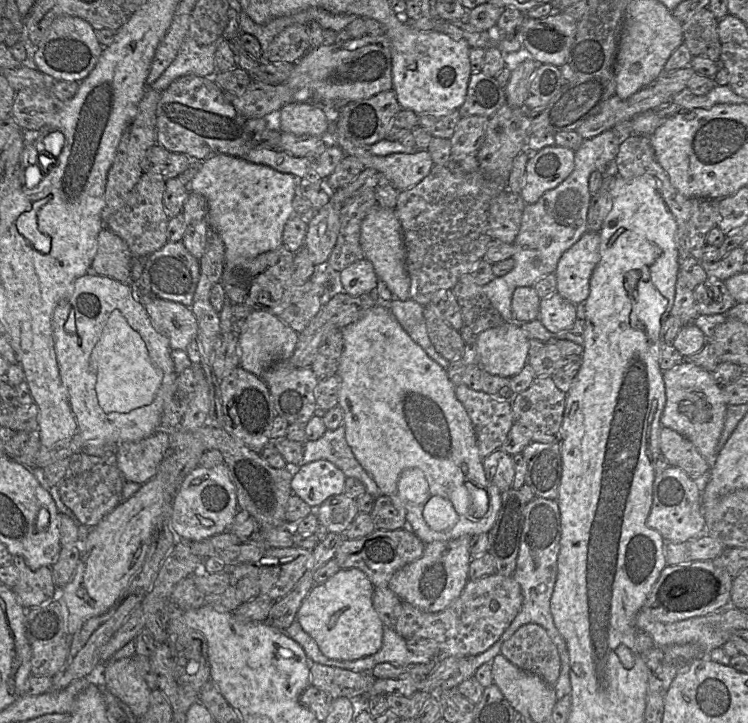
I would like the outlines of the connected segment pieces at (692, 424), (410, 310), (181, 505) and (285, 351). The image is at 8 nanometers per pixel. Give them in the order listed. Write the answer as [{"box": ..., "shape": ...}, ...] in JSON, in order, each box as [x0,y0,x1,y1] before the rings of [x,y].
[{"box":[661,361,728,467],"shape":[[[688,361],[664,371],[663,382],[666,402],[661,415],[661,425],[691,441],[711,467],[718,454],[717,445],[728,407],[722,387],[716,383],[711,372]]]},{"box":[378,296,449,369],"shape":[[[379,296],[378,304],[391,310],[404,331],[414,342],[424,349],[431,359],[437,362],[444,369],[448,368],[449,361],[447,361],[436,351],[429,339],[426,322],[423,315],[424,306],[411,299],[406,301],[392,299],[390,300],[390,303],[381,302],[379,300]]]},{"box":[171,465,238,540],"shape":[[[227,465],[197,466],[184,478],[174,497],[171,528],[180,540],[203,540],[230,530],[238,508],[236,488]]]},{"box":[238,310,298,377],"shape":[[[253,310],[245,319],[244,326],[238,335],[239,366],[260,377],[276,362],[288,360],[295,350],[297,340],[298,333],[275,315],[261,310]]]}]

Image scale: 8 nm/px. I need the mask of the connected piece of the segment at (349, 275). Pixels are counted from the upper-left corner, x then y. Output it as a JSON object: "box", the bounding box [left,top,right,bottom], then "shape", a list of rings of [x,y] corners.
{"box":[340,258,378,297],"shape":[[[364,258],[340,271],[340,281],[344,292],[356,297],[376,290],[378,277],[372,263]]]}

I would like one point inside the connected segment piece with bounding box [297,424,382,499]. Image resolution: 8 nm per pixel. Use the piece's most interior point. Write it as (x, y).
(332, 446)

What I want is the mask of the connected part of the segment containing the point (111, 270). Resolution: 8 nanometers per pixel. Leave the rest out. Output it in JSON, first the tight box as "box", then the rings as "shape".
{"box":[91,227,137,291],"shape":[[[104,227],[98,235],[98,248],[91,272],[129,285],[134,291],[137,283],[132,277],[133,259],[126,242]]]}

